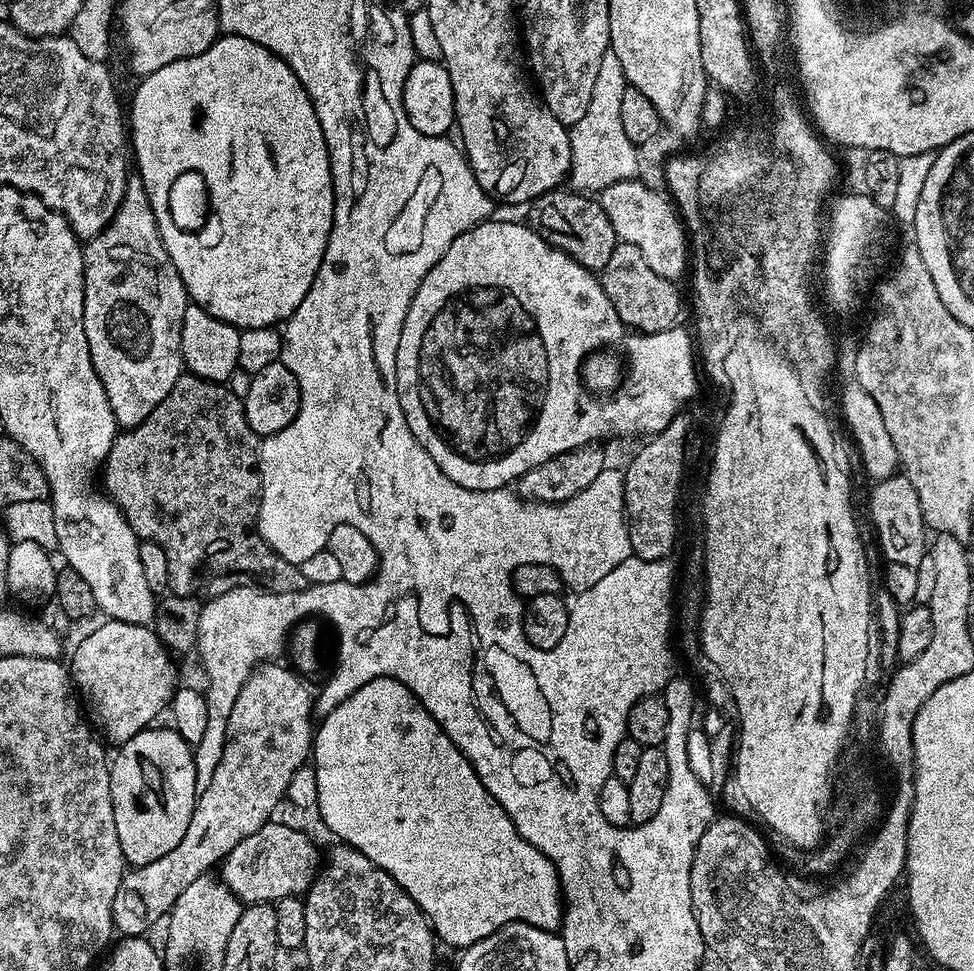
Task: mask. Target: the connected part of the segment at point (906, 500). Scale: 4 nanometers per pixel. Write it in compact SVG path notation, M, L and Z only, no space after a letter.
M895 474L877 480L868 492L868 520L876 531L876 544L887 563L919 569L926 547L926 525L920 513L920 503L908 477Z

